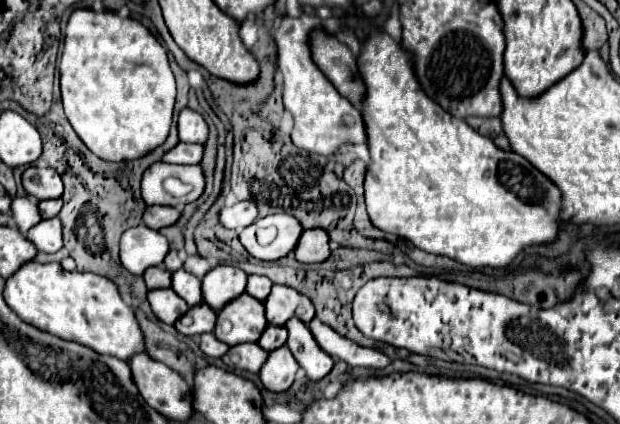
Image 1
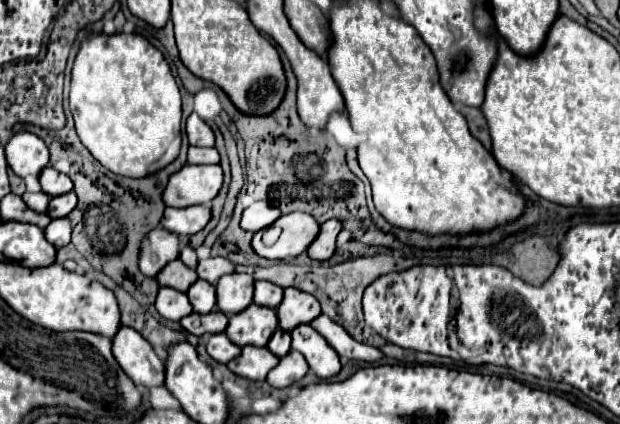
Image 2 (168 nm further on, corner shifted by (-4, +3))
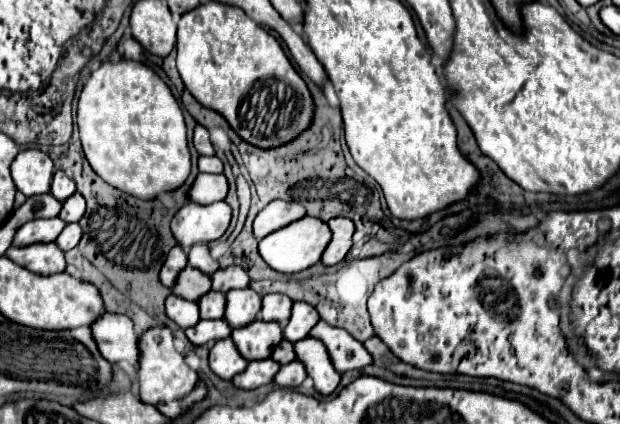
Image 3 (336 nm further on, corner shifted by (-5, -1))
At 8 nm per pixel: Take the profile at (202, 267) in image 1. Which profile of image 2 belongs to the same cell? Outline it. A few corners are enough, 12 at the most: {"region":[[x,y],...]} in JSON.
{"region":[[227,258],[199,260],[197,274],[201,280],[217,284],[225,274],[233,274]]}

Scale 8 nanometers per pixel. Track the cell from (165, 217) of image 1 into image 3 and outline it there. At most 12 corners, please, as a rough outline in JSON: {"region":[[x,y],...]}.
{"region":[[188,202],[174,214],[180,246],[212,242],[226,232],[226,202]]}

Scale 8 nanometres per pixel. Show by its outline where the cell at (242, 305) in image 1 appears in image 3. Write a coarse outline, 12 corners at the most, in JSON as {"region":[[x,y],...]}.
{"region":[[254,320],[232,332],[246,360],[262,360],[282,340],[278,322]]}

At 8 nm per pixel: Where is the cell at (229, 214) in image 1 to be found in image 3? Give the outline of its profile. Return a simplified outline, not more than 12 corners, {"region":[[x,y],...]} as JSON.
{"region":[[270,202],[254,218],[254,236],[270,232],[304,216],[296,202]]}

